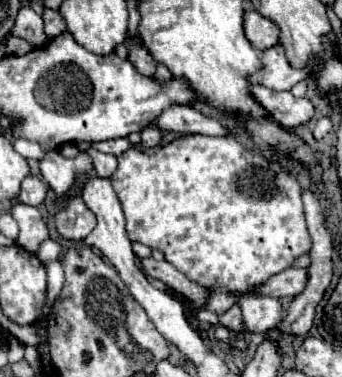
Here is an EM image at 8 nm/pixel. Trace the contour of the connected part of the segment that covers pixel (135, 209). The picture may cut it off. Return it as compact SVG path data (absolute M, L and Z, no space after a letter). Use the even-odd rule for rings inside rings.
M188 134L166 146L160 146L154 154L130 148L118 156L118 170L112 174L114 192L122 204L126 216L126 232L132 242L160 250L166 260L188 274L192 282L208 286L208 302L204 308L224 314L230 306L238 304L244 316L246 332L270 332L282 322L282 302L272 296L248 294L248 298L232 298L232 290L252 290L260 282L268 282L272 274L280 274L294 264L294 260L312 248L308 228L304 220L304 208L300 198L300 184L278 162L264 158L254 150L244 148L232 136L202 136Z

